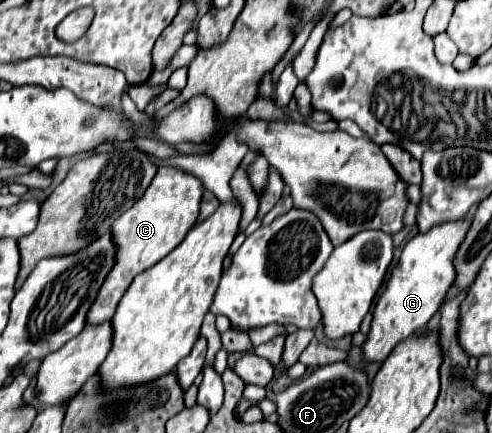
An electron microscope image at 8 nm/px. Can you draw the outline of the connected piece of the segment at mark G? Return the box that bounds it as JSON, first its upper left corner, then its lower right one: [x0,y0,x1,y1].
[362,220,470,362]

